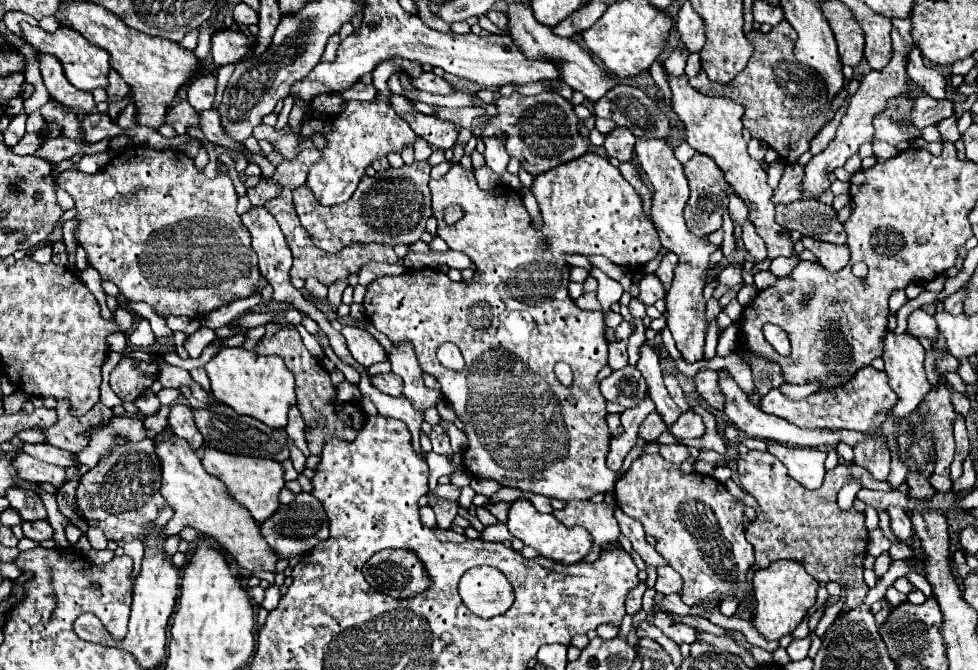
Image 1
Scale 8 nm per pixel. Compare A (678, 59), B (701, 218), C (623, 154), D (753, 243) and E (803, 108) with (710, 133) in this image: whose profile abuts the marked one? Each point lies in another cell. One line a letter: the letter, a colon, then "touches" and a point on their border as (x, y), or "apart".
A: touches (675, 76)
B: touches (717, 167)
C: apart
D: touches (759, 235)
E: touches (720, 96)

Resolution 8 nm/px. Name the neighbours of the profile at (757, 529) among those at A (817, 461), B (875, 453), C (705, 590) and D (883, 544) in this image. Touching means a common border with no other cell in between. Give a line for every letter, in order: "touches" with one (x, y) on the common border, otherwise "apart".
A: touches (793, 477)
B: touches (869, 472)
C: touches (749, 543)
D: touches (867, 542)

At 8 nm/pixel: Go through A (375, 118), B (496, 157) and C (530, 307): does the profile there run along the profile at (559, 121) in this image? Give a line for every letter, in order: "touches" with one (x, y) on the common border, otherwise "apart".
A: apart
B: touches (504, 141)
C: touches (563, 163)

